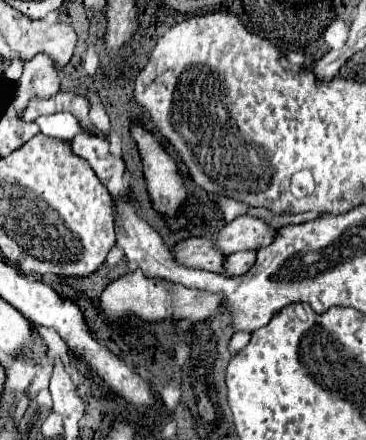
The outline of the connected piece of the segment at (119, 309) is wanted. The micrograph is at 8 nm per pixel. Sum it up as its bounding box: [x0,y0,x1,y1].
[101,270,223,322]

